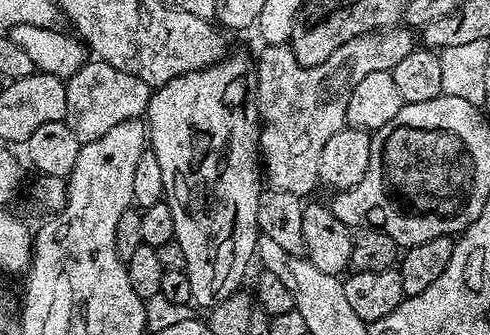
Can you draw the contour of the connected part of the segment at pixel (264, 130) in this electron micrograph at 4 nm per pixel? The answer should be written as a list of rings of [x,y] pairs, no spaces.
[[[392,27],[389,29],[384,29],[382,31],[376,31],[374,33],[366,33],[365,35],[361,35],[360,37],[354,37],[353,39],[349,39],[345,42],[344,45],[341,47],[337,47],[337,51],[333,51],[333,55],[329,55],[329,59],[325,59],[325,63],[321,63],[320,65],[300,65],[299,60],[295,58],[295,53],[291,50],[290,44],[282,44],[282,45],[271,45],[271,44],[264,44],[262,46],[260,53],[259,53],[259,93],[257,89],[257,108],[259,111],[259,116],[261,118],[261,128],[259,130],[259,152],[261,154],[261,165],[262,168],[265,170],[265,181],[268,186],[272,189],[280,189],[281,191],[289,191],[293,195],[297,195],[299,198],[303,199],[306,198],[308,195],[306,193],[311,193],[315,189],[315,185],[318,186],[320,184],[319,180],[319,156],[321,155],[321,147],[325,147],[325,142],[332,137],[332,135],[337,135],[337,131],[341,131],[347,125],[347,104],[349,103],[349,95],[353,95],[353,87],[357,87],[357,83],[361,83],[361,79],[365,79],[365,75],[370,75],[373,71],[390,71],[393,67],[397,67],[397,63],[401,63],[401,59],[405,59],[405,55],[409,55],[409,51],[413,51],[417,48],[417,37],[415,37],[410,28],[407,27]]]

